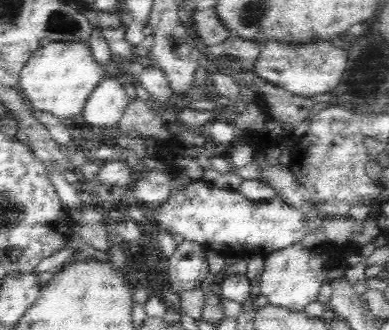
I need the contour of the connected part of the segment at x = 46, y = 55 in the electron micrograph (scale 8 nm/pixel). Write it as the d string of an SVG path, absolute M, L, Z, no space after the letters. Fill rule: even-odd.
M50 41L38 48L21 73L23 92L34 107L68 121L82 112L88 96L105 80L107 66L100 64L90 45L84 41Z

